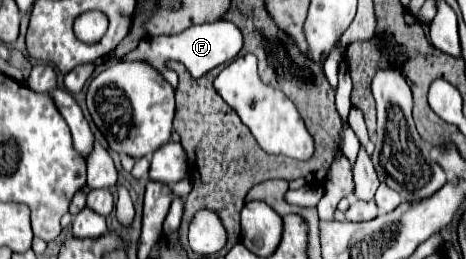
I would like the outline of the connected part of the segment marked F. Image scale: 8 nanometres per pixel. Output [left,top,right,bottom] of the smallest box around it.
[122,20,242,78]

